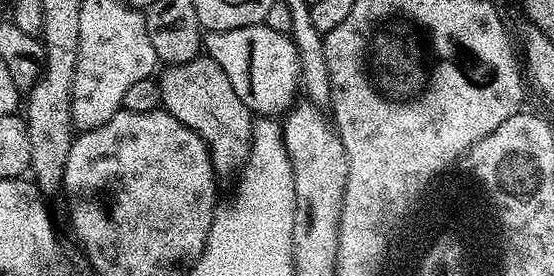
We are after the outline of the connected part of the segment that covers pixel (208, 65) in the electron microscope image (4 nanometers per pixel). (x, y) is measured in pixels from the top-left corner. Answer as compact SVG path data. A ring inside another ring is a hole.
M198 56L187 64L165 66L160 71L159 81L161 106L175 116L175 120L187 124L187 128L195 131L207 144L214 172L219 176L240 175L253 143L255 115L243 100L239 100L239 96L235 96L235 88L231 88L227 72L223 72L213 58Z

